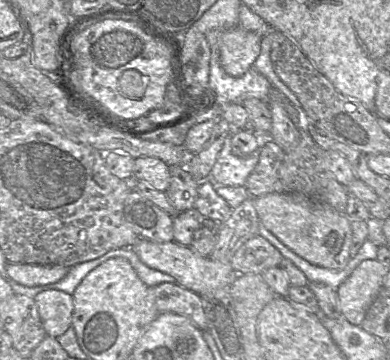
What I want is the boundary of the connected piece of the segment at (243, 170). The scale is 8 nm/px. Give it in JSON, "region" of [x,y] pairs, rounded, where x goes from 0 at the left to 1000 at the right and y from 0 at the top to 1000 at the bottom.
{"region":[[[600,344],[590,347],[590,369],[577,383],[569,417],[536,486],[554,514],[628,517],[636,489],[662,456],[667,408],[628,439],[595,428],[595,381],[615,364],[618,358]]]}

